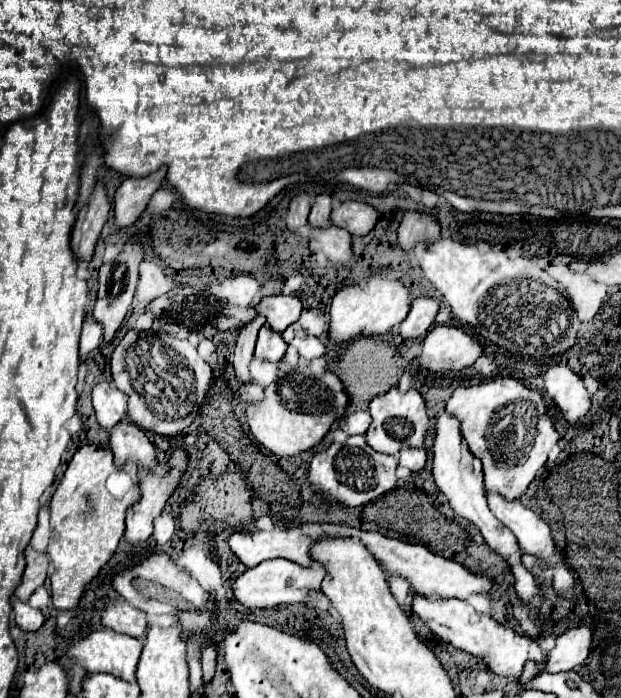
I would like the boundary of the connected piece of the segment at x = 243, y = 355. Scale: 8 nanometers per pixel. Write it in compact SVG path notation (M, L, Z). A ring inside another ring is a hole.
M256 315L250 323L246 323L240 329L238 341L236 341L236 353L234 353L234 369L236 377L240 383L250 383L250 373L248 373L248 363L254 355L254 341L258 335L258 329L266 323L262 315Z

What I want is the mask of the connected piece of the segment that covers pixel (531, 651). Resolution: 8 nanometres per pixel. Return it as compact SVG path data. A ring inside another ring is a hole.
M416 597L412 603L412 611L430 627L432 633L436 633L442 641L452 643L456 649L462 649L474 657L480 657L486 667L496 673L502 675L506 679L512 681L520 681L522 669L526 665L526 661L534 661L534 663L546 663L546 653L538 649L538 643L532 641L530 637L518 635L512 629L500 625L498 621L494 621L490 615L482 615L478 611L474 611L468 603L460 601L460 599L448 599L448 601L432 601L426 597Z

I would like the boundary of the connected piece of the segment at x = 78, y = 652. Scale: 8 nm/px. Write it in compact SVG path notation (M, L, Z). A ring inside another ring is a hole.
M98 629L98 631L92 631L90 635L86 635L84 639L80 639L78 643L66 647L64 653L68 657L72 657L74 661L78 661L84 667L84 671L88 671L88 673L106 671L106 673L110 673L118 679L132 681L134 673L136 673L138 657L142 653L142 641L136 639L136 637L130 637L130 635L116 633L112 629Z

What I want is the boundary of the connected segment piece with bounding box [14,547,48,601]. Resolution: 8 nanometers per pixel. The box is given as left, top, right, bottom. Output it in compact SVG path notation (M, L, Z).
M30 547L26 549L26 569L22 575L22 585L16 587L14 595L20 601L28 601L28 597L36 591L36 587L44 585L48 575L48 557L46 553L36 553Z

